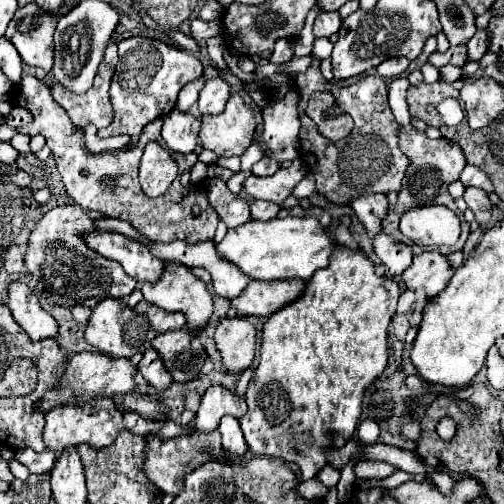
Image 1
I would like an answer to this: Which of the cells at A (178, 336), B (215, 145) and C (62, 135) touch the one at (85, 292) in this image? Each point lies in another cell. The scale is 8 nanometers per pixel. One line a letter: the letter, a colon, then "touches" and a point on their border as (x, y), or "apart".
A: apart
B: apart
C: touches (79, 206)

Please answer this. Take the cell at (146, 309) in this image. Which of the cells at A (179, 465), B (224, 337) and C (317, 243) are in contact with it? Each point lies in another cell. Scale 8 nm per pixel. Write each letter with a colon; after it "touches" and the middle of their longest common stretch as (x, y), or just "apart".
A: apart
B: apart
C: apart

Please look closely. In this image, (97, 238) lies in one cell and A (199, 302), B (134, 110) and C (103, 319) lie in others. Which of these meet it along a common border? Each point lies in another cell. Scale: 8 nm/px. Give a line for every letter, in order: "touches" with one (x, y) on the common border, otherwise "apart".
A: touches (156, 280)
B: apart
C: apart

